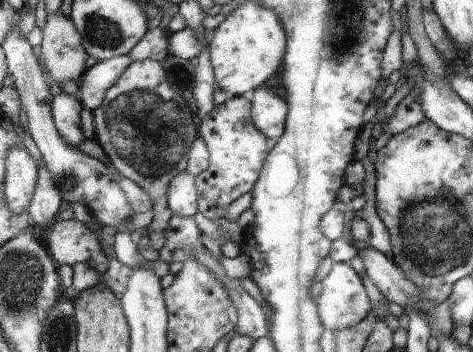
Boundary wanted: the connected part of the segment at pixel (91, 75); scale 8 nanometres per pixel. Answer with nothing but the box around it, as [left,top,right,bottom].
[79,55,131,112]

